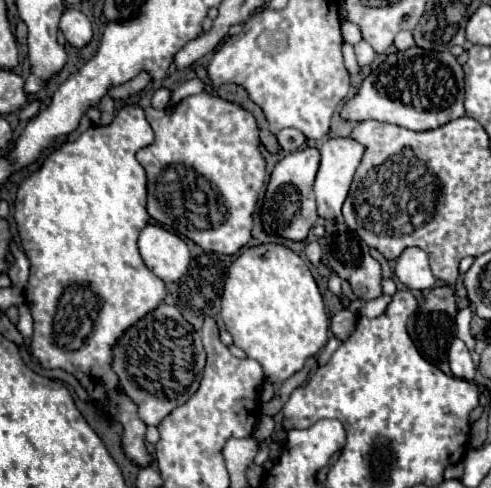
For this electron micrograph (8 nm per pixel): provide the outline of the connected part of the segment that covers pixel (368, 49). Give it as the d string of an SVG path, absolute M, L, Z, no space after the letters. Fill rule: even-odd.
M362 40L360 44L356 44L354 50L356 50L356 58L358 58L358 66L360 66L360 68L368 66L368 64L374 60L374 56L376 56L376 54L372 52L372 46L366 44L364 40Z

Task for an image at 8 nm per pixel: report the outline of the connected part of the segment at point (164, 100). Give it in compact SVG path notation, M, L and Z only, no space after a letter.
M158 88L156 92L154 92L154 96L152 96L152 106L154 108L164 108L166 104L168 104L168 100L170 100L170 96L172 96L172 90L168 90L168 88Z

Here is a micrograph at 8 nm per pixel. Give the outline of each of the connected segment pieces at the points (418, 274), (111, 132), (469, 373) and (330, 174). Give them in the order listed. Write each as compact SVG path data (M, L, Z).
M406 248L396 260L394 272L400 278L400 282L412 290L430 290L436 286L428 254L422 248Z
M124 104L108 126L92 126L82 132L78 140L64 142L54 148L42 166L22 180L14 202L18 234L30 260L30 278L24 288L24 296L34 318L30 350L44 368L76 372L74 376L78 380L82 380L84 374L102 378L102 404L106 404L112 420L124 426L126 456L140 466L150 464L150 456L144 448L146 424L138 418L136 404L132 404L118 386L116 374L110 368L110 348L128 324L140 320L144 312L152 312L152 308L156 308L166 296L164 282L146 268L136 244L138 234L150 222L150 216L146 212L146 174L134 154L152 140L154 132L144 118L144 110L138 104Z
M454 338L450 350L448 350L448 362L450 362L450 370L464 380L474 380L474 362L470 356L470 350L466 348L466 344L460 338Z
M342 136L342 138L330 138L328 142L324 142L320 146L320 168L316 174L316 182L314 182L314 194L316 194L316 204L318 204L318 214L324 220L334 220L340 214L340 208L348 196L350 184L352 184L352 176L364 156L364 146L354 140L352 136Z

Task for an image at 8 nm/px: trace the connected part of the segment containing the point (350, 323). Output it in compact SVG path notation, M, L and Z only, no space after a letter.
M340 310L332 316L332 334L338 336L342 342L348 340L348 336L354 332L356 316L350 310Z

